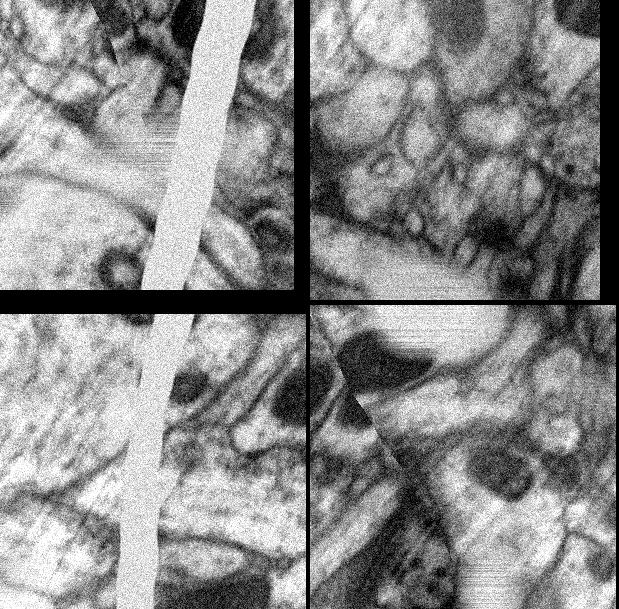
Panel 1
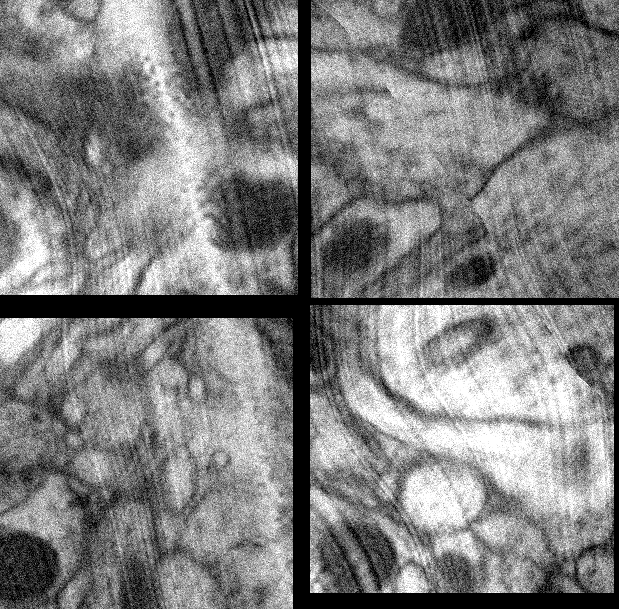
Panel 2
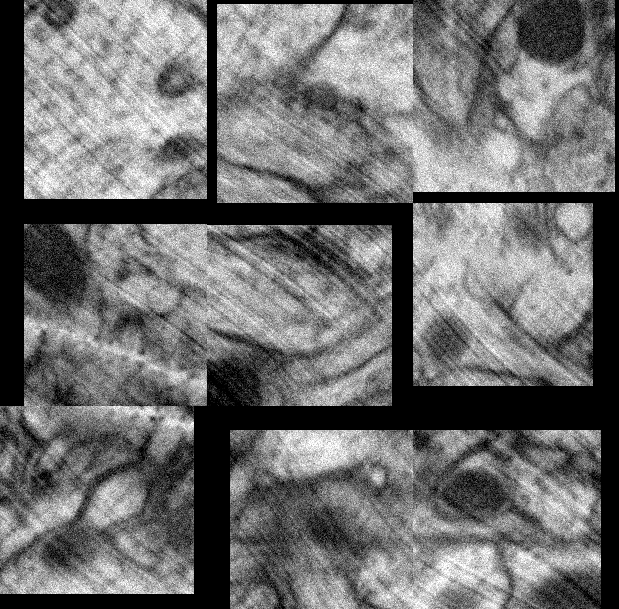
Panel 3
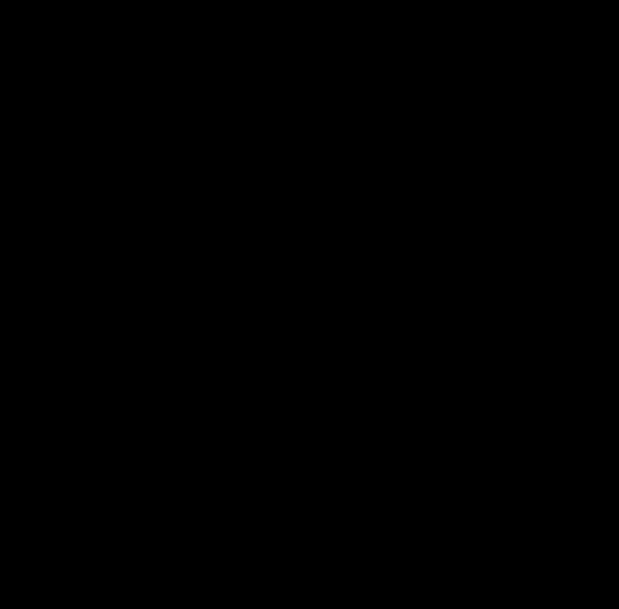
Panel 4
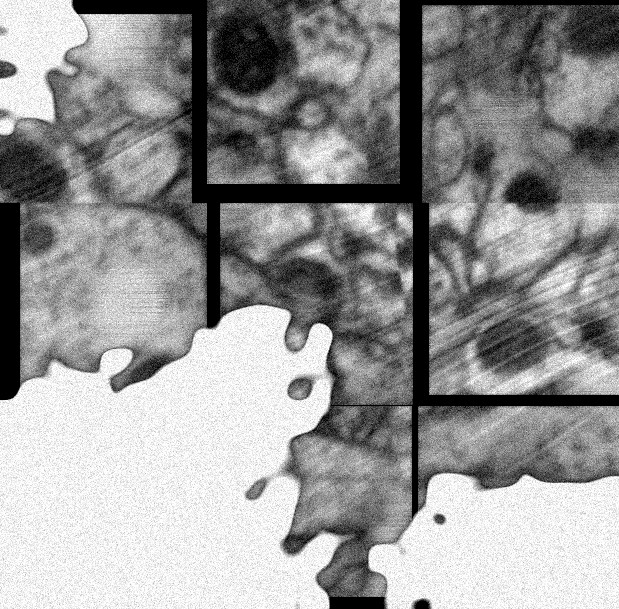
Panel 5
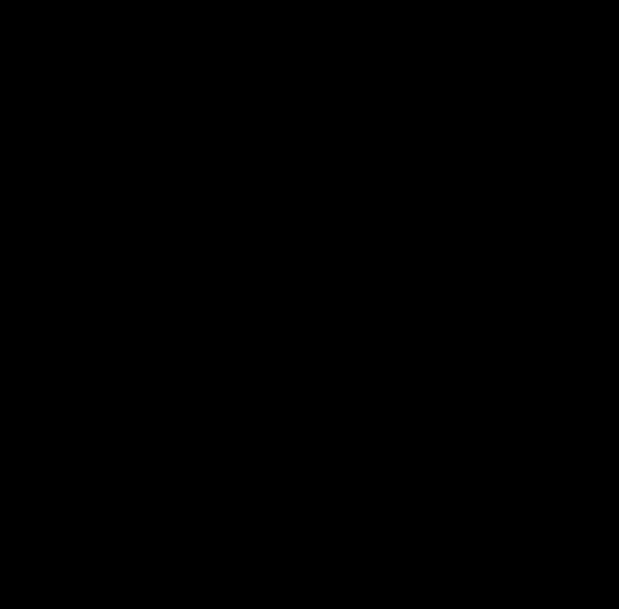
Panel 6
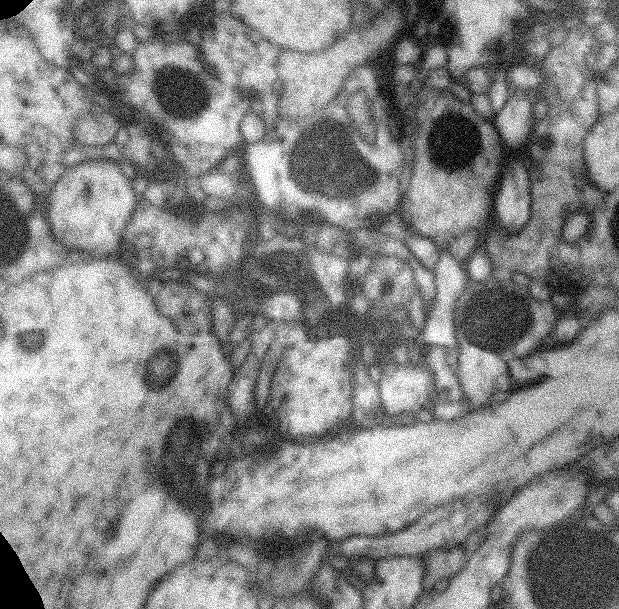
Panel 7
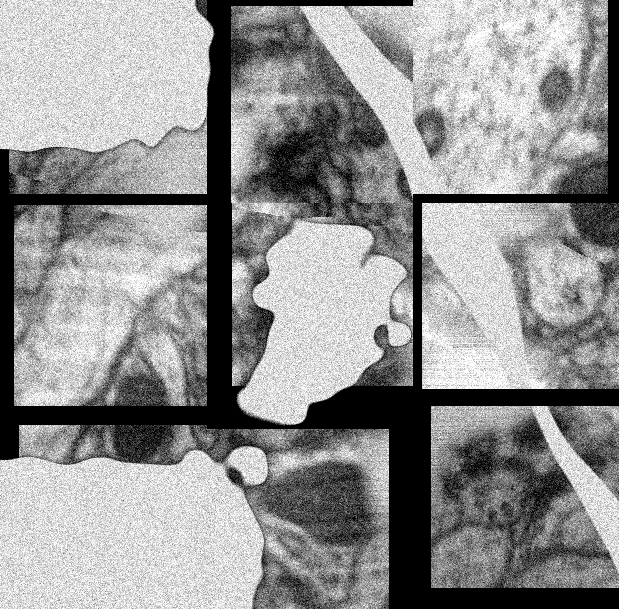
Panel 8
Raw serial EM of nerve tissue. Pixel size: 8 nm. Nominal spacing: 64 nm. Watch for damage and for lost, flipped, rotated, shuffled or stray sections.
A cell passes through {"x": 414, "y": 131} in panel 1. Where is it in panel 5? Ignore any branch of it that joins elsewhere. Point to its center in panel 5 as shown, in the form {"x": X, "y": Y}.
{"x": 450, "y": 139}

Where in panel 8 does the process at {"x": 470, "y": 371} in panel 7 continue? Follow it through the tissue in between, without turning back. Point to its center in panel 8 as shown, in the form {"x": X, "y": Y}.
{"x": 161, "y": 354}

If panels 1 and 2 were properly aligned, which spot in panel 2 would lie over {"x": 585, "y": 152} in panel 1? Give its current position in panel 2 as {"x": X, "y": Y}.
{"x": 21, "y": 430}

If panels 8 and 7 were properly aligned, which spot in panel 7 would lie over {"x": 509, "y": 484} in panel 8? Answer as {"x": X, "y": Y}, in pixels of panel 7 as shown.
{"x": 222, "y": 54}

